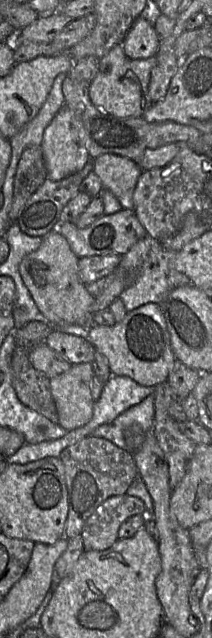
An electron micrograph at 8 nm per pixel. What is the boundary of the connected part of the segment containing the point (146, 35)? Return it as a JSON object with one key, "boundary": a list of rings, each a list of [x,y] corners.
{"boundary":[[[139,17],[129,29],[122,46],[129,59],[147,59],[157,54],[159,42],[154,25]]]}

